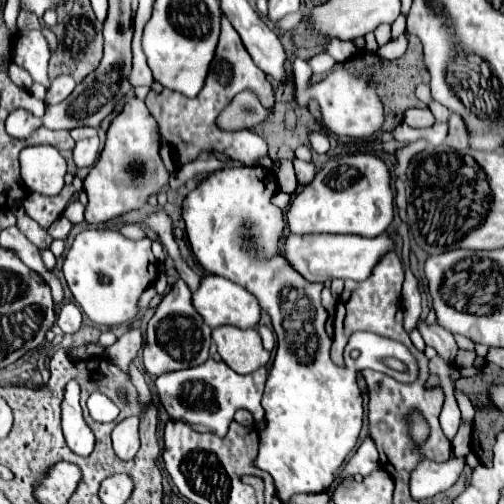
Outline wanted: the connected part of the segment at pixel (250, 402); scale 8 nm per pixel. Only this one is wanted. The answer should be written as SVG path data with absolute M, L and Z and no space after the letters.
M207 359L203 365L177 371L177 373L163 373L155 379L157 395L161 405L167 409L169 417L189 423L199 433L215 433L223 437L227 433L229 423L237 409L246 409L254 417L254 423L264 420L265 411L261 406L261 395L267 381L267 369L261 367L249 375L239 375L223 361Z

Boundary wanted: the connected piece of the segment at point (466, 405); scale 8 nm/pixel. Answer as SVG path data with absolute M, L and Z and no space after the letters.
M454 387L455 397L457 399L459 408L461 410L462 417L467 420L470 425L473 425L475 416L475 408L473 407L469 398L462 392L458 391Z

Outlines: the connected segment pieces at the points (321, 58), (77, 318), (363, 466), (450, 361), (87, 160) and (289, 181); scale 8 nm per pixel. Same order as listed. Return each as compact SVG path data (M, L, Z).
M317 55L317 57L313 57L309 61L309 65L313 67L315 73L325 73L325 71L329 71L335 65L335 59L331 55Z
M73 302L63 305L59 317L57 317L57 325L61 327L63 333L75 333L81 327L81 309Z
M365 437L365 441L357 449L357 453L349 459L349 463L345 465L343 471L345 471L345 475L363 475L363 477L367 477L369 473L373 473L377 469L379 469L377 447L375 447L371 437Z
M419 321L417 327L419 327L425 343L427 343L429 347L433 347L433 349L437 351L437 355L443 357L443 361L445 361L447 365L453 367L453 365L455 365L457 351L459 351L459 347L457 347L457 343L455 343L455 337L453 337L449 331L445 331L443 327L439 327L437 323L425 325L425 321Z
M99 137L83 139L73 149L73 161L79 169L91 167L97 161L97 157L99 157Z
M293 171L293 173L275 173L275 175L277 175L279 191L293 193L293 191L297 189L297 177L295 177L295 171Z

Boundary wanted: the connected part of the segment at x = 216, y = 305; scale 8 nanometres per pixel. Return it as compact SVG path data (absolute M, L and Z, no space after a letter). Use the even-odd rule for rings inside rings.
M205 275L199 283L199 287L193 291L193 307L197 309L197 313L205 319L205 323L215 329L221 325L235 325L239 329L249 329L249 327L257 327L259 323L259 303L257 299L241 285L227 281L225 277L219 275Z

